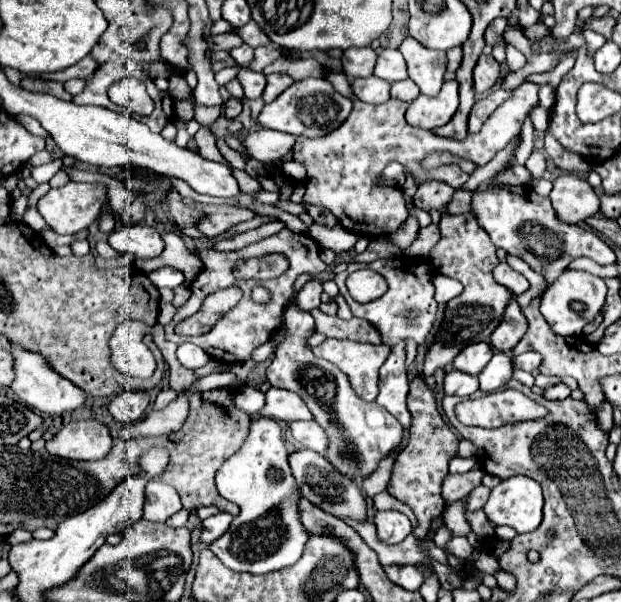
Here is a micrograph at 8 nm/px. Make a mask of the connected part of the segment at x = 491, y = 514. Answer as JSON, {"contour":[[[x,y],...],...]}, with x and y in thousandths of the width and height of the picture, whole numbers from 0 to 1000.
{"contour":[[[842,789],[807,799],[778,842],[794,872],[816,872],[833,885],[862,882],[871,869],[871,846],[874,819],[868,802]]]}

